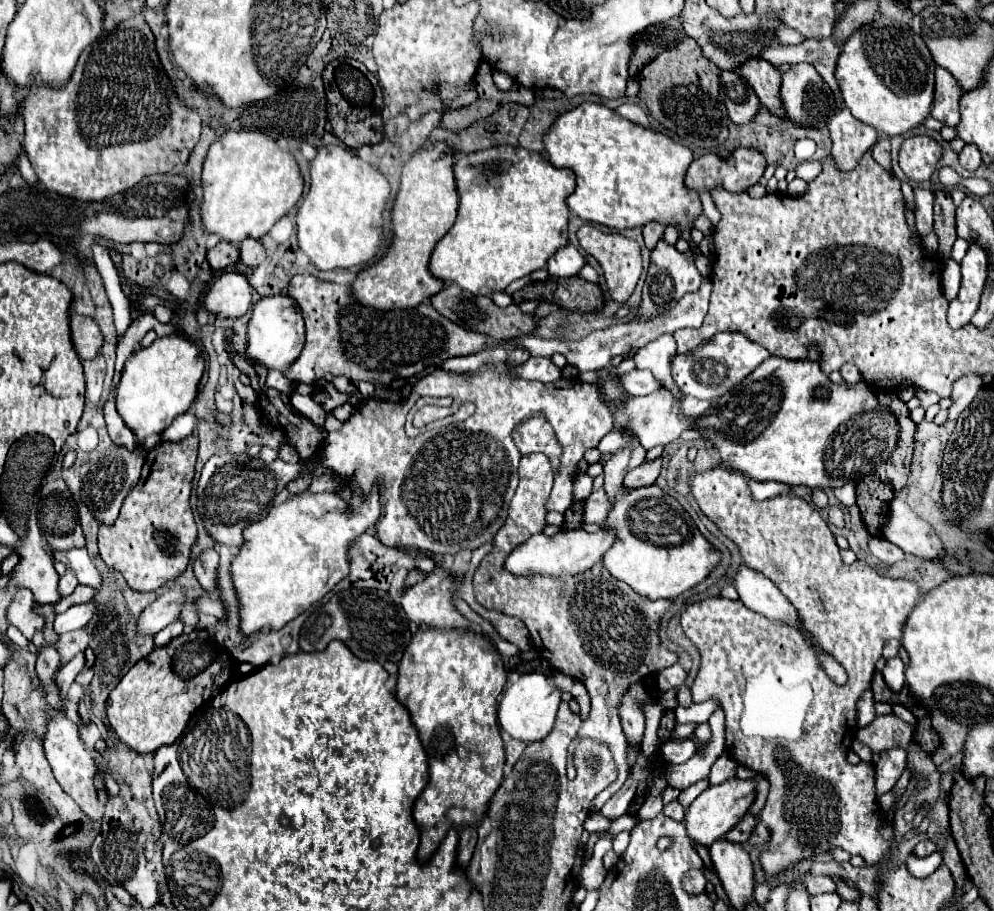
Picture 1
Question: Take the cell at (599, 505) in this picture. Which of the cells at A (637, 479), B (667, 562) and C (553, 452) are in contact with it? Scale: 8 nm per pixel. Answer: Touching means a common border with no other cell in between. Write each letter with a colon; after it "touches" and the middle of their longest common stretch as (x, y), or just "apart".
A: apart
B: touches (609, 509)
C: apart

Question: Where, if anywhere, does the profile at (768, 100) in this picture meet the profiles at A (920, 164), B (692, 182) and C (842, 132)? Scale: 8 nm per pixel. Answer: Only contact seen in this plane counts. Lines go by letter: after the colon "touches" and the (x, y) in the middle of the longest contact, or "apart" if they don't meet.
A: apart
B: apart
C: apart

